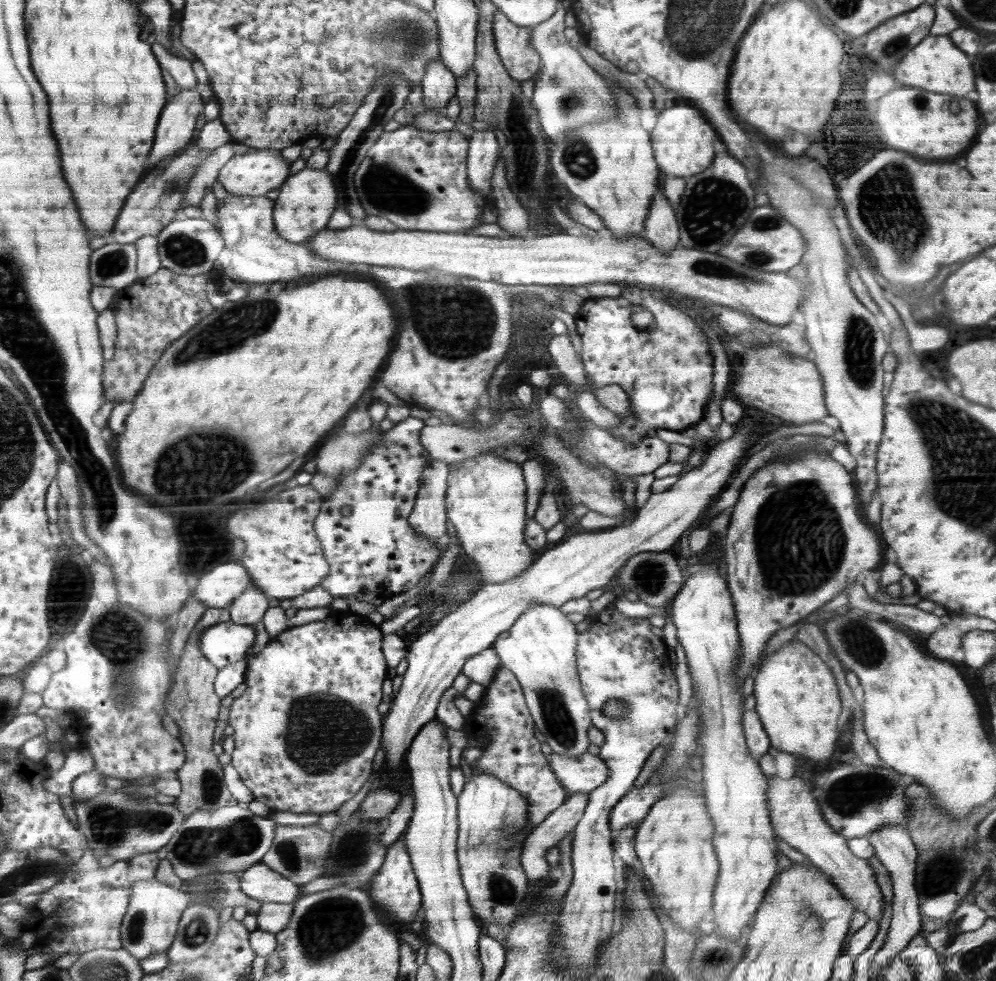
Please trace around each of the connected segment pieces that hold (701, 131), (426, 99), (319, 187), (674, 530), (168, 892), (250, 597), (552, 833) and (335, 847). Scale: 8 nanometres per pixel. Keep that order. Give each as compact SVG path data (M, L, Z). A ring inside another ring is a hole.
M678 104L672 108L666 107L657 120L658 124L652 130L651 135L656 158L660 170L664 171L664 176L686 179L710 168L716 156L716 150L714 150L716 132L704 120L704 116L698 112L697 108L690 108L684 104Z
M439 58L432 60L428 64L427 72L422 78L423 82L423 102L424 106L434 108L443 113L451 98L455 97L457 91L457 78L445 68Z
M308 167L287 178L279 188L280 195L276 198L274 219L276 232L284 241L303 244L312 241L312 237L328 227L332 213L338 206L339 194L334 189L330 172L324 169Z
M746 427L734 433L730 439L724 441L715 441L707 452L704 454L704 459L701 465L694 467L685 474L680 474L678 481L660 493L652 493L644 506L639 509L634 521L625 524L611 527L606 531L594 532L585 531L584 533L577 533L570 536L567 540L560 540L558 543L549 545L536 556L533 565L526 569L518 577L501 583L484 583L474 596L468 601L462 603L455 611L442 616L440 621L433 624L433 627L427 632L421 634L413 641L407 648L406 661L407 670L402 676L404 681L402 687L396 696L393 696L392 707L385 716L383 730L383 747L385 752L385 765L388 770L392 770L391 778L400 777L401 784L405 784L405 772L400 768L403 766L403 758L410 750L414 738L418 736L419 730L423 729L425 725L435 720L438 717L438 707L441 696L452 689L454 679L462 673L462 668L466 660L480 652L493 648L496 638L502 632L510 630L511 626L529 608L531 604L550 604L551 606L562 606L565 602L574 599L584 600L584 595L588 594L589 590L596 588L603 588L611 579L616 578L616 574L621 566L635 554L639 552L662 552L666 548L670 548L680 536L682 532L697 520L698 514L712 502L712 498L722 492L722 488L726 486L728 478L738 472L738 464L744 456L746 456L746 448L748 446L748 434L746 434Z
M156 880L132 885L127 911L120 923L122 949L142 959L155 952L167 952L177 936L178 920L188 908L190 896Z
M251 584L228 608L231 610L231 621L243 625L260 622L269 609L268 606L270 604L266 600L266 594Z
M572 794L572 798L568 798L527 837L522 865L527 873L528 887L533 881L548 876L551 864L547 861L547 850L558 846L564 837L572 834L586 812L588 801L588 794Z
M359 810L343 817L341 823L332 832L332 844L325 858L322 875L336 875L344 885L350 888L367 888L374 881L376 874L383 866L387 847L379 843L379 838L388 828L387 818L382 820L363 820L359 818Z

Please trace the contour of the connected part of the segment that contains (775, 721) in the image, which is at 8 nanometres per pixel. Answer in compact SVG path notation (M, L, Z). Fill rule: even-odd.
M793 639L768 655L761 662L758 674L754 679L753 695L756 699L755 712L768 734L772 748L800 756L803 760L826 760L834 752L834 744L838 740L838 714L840 714L840 696L836 688L836 680L831 670L804 643Z

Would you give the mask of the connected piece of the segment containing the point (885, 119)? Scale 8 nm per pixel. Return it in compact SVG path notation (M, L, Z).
M906 86L892 89L878 100L876 124L888 148L906 150L924 158L952 158L972 144L978 132L978 112L970 100Z

